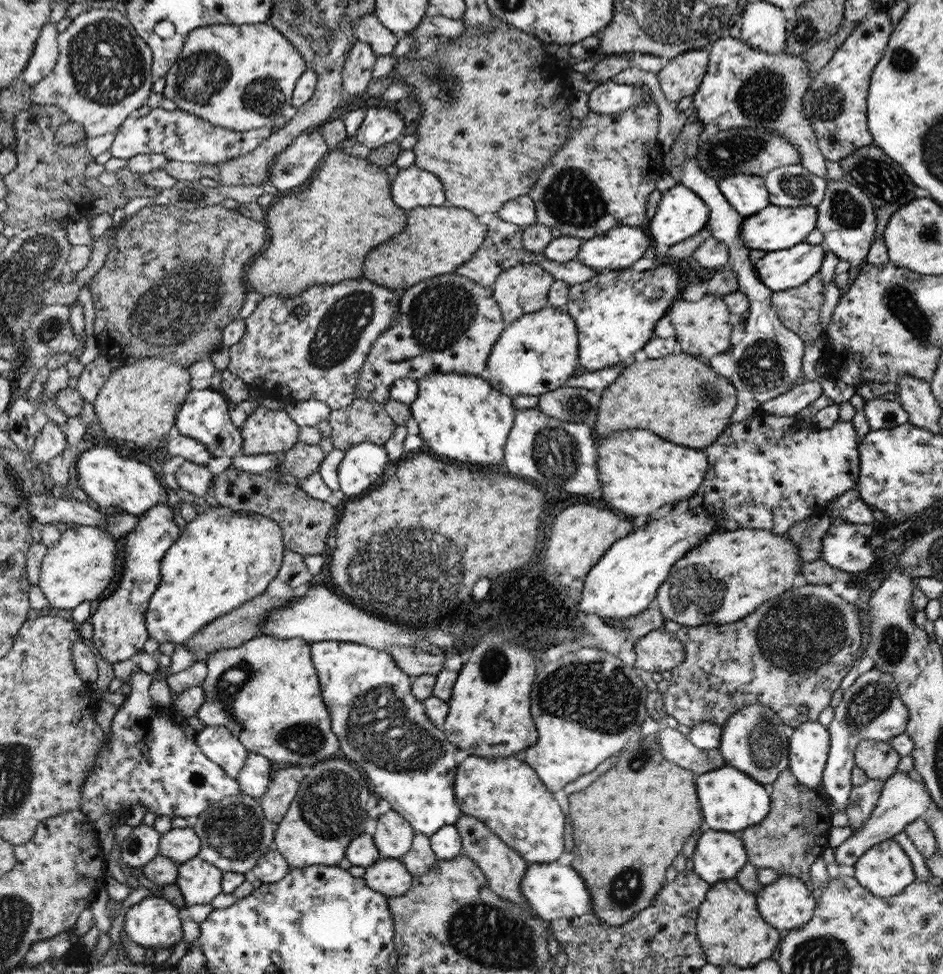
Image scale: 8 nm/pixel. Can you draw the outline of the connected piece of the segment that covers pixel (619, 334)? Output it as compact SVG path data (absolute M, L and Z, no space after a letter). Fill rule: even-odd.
M659 262L654 268L644 272L636 272L630 268L605 270L584 284L570 287L568 303L564 310L576 320L576 326L579 327L580 364L583 371L598 371L632 361L633 355L643 350L647 342L652 339L657 322L668 314L672 304L680 298L679 282L679 273L672 266Z

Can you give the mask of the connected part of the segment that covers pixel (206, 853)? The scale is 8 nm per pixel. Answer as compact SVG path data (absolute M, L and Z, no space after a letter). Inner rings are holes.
M250 796L227 797L216 803L191 822L192 828L202 840L202 849L197 856L214 863L225 872L248 874L258 859L273 848L276 823L266 820L259 800Z

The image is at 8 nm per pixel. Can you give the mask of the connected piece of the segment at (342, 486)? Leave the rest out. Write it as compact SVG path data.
M363 442L351 446L344 452L339 464L339 489L345 496L360 496L366 494L376 480L384 473L388 464L388 454L383 446L376 443Z

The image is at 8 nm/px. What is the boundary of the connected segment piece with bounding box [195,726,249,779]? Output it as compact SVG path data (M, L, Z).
M205 726L195 738L209 759L228 772L232 779L237 779L249 751L227 726Z

